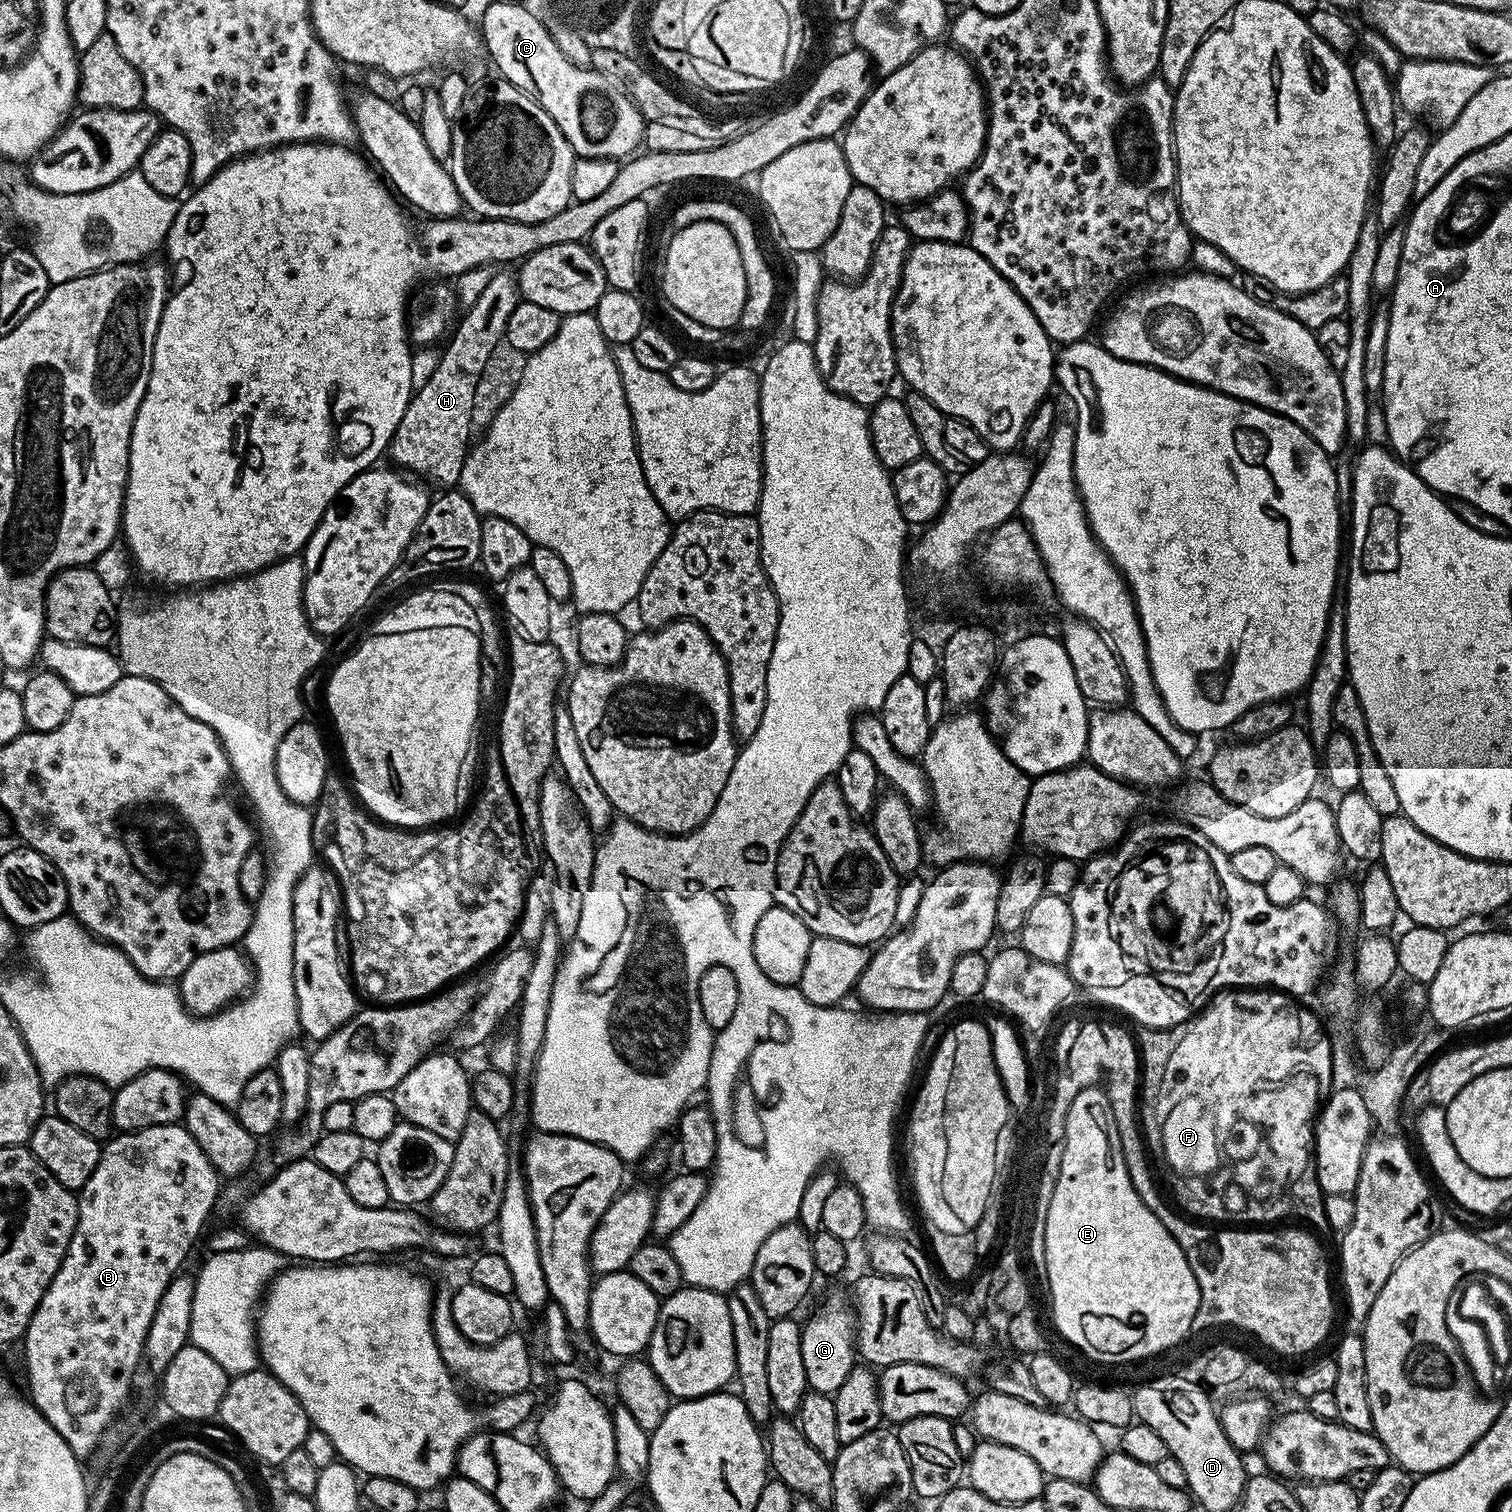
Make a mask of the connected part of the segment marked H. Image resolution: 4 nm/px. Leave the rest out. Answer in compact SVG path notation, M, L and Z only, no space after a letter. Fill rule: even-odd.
M511 271L493 272L496 273L485 282L484 289L477 294L468 313L465 316L463 313L451 329L436 369L429 374L428 381L421 388L419 385L413 391L406 414L402 414L402 422L398 422L396 433L392 435L391 463L405 473L417 472L425 476L429 485L437 484L440 490L452 490L459 485L464 459L468 457L470 441L473 439L472 411L478 378L482 378L482 370L490 354L494 354L494 350L502 343L506 322L510 322L514 306L522 299Z

